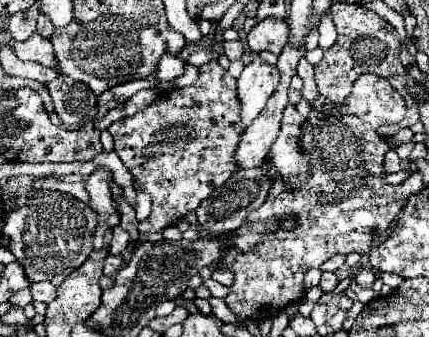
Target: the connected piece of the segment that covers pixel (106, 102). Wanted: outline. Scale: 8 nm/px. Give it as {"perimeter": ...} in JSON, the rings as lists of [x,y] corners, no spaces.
{"perimeter":[[[154,71],[150,77],[142,79],[142,81],[128,81],[128,83],[116,85],[112,91],[102,93],[102,95],[98,97],[98,107],[104,109],[104,111],[110,111],[110,109],[114,109],[114,107],[120,107],[126,99],[130,99],[130,97],[132,97],[134,93],[138,93],[140,89],[152,89],[154,83],[158,83],[156,71]]]}

